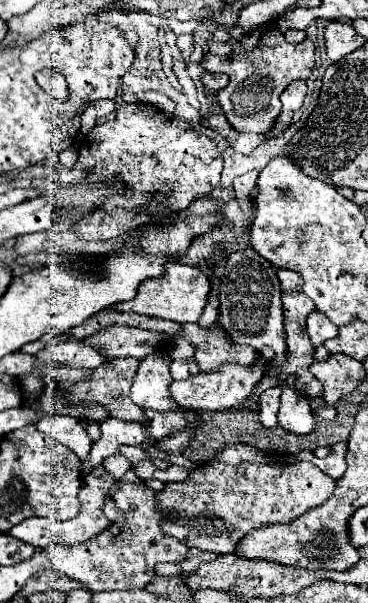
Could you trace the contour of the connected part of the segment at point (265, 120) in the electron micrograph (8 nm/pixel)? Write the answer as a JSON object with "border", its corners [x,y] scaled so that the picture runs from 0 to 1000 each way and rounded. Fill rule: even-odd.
{"border":[[[745,36],[690,46],[658,63],[658,70],[625,66],[625,73],[636,80],[630,90],[609,96],[560,90],[549,109],[587,119],[614,119],[625,126],[620,143],[592,153],[592,169],[630,212],[647,219],[723,226],[745,212],[750,196],[766,182],[761,156],[793,133],[837,133],[853,113],[853,73],[842,66],[783,73]]]}

